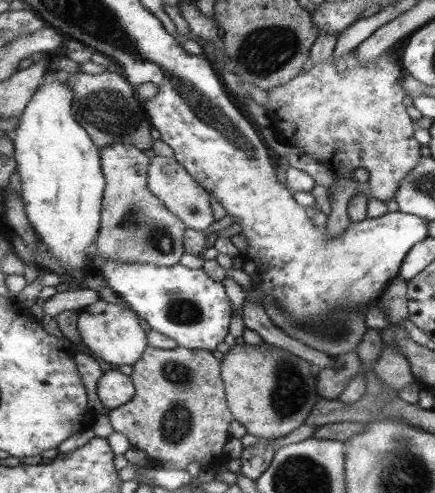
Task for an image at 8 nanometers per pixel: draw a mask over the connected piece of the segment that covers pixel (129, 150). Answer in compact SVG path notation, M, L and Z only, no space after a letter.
M110 144L99 149L106 186L103 190L99 231L92 245L104 260L172 266L182 256L184 224L146 188L150 160L132 144Z

